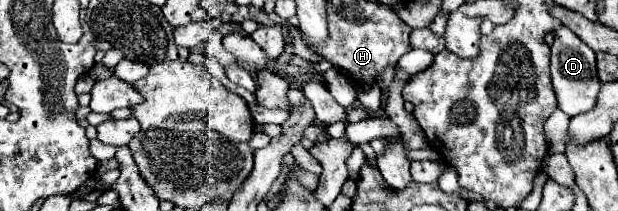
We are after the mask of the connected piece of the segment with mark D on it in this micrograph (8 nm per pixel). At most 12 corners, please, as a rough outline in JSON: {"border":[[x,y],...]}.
{"border":[[567,27],[553,31],[551,81],[569,117],[599,93],[595,53]]}

